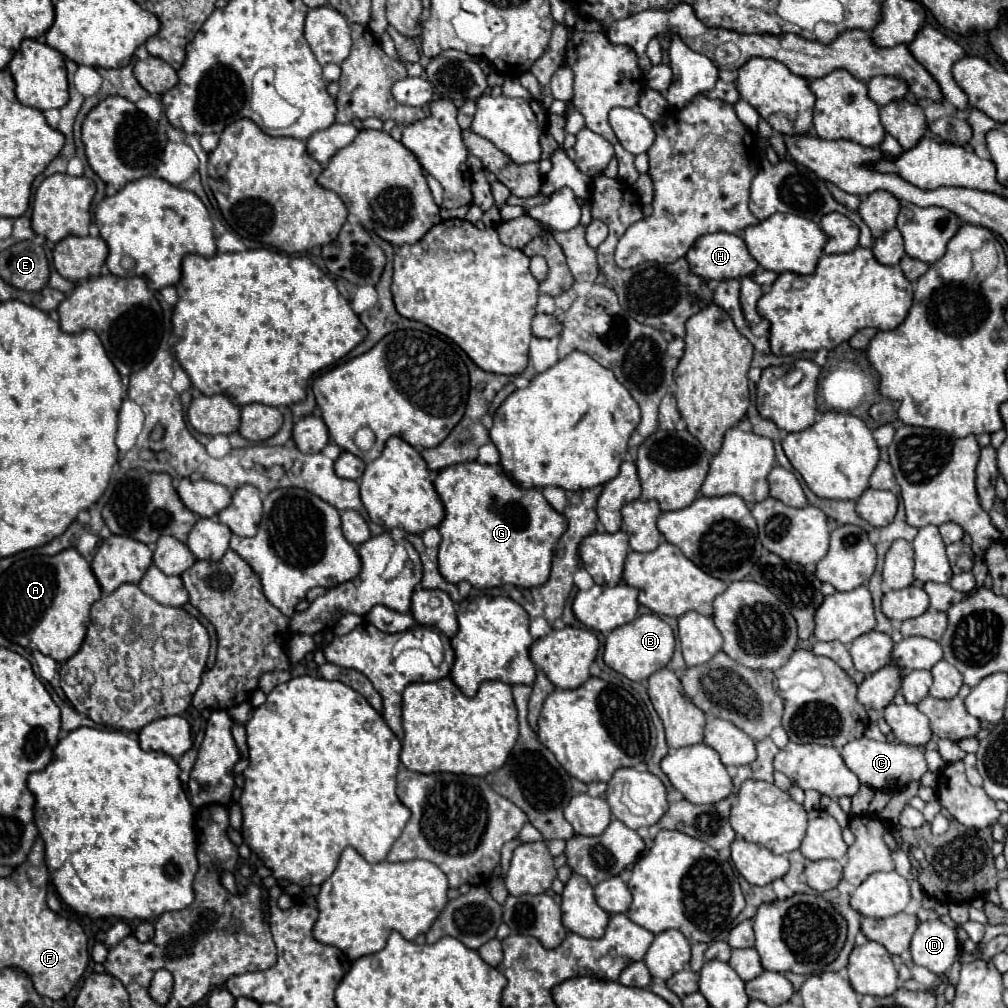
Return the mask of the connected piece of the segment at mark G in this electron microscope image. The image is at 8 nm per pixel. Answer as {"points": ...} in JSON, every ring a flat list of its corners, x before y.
{"points":[[480,462,454,464,440,470,434,488,446,510,446,516,438,526,442,534,438,564,440,574,448,582,458,584,462,580,468,580,474,588,494,588,500,584,536,588,548,580,552,552,558,538,566,530,566,518,546,502,540,488,522,488,520,484,514,484,498,464,490,466]]}

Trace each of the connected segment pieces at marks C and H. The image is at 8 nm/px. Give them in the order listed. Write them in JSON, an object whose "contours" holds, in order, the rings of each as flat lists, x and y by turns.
{"contours":[[[858,738,858,740,848,742,840,750,840,756,862,784,872,786,876,790,894,790,896,786,904,788,912,780,922,778,922,774,928,770,924,752,918,746,908,746,908,744,892,744,892,742,876,742,868,738]],[[714,232,696,240,686,252,690,270,704,280,730,280,750,276,758,262,750,256,744,240,736,234]]]}

